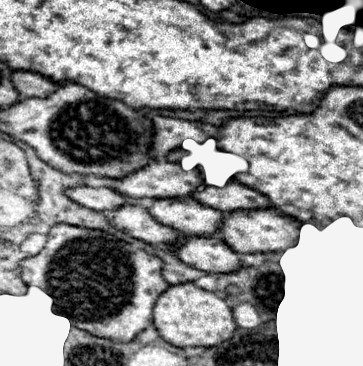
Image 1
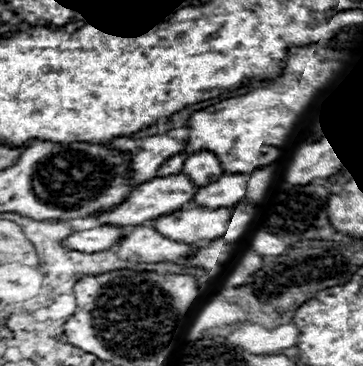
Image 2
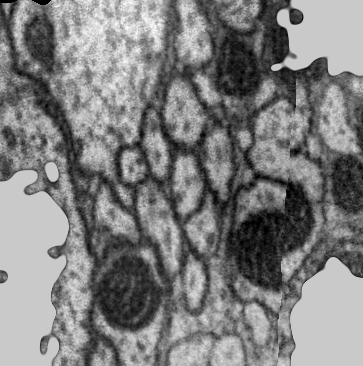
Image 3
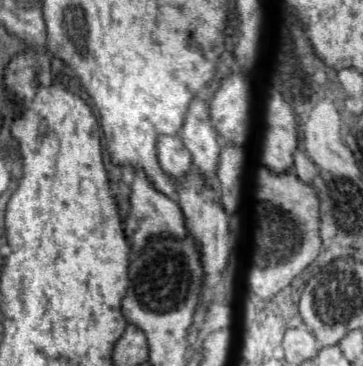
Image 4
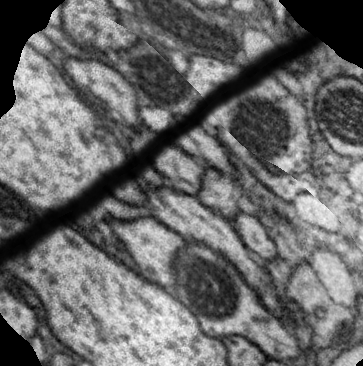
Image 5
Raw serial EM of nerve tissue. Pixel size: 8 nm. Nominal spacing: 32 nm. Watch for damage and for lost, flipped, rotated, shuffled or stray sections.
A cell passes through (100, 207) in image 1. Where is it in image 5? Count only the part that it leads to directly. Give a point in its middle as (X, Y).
(252, 230)

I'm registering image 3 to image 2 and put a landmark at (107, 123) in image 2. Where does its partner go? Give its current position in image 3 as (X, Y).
(76, 252)

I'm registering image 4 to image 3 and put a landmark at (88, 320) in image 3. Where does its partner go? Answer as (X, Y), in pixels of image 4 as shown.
(118, 303)

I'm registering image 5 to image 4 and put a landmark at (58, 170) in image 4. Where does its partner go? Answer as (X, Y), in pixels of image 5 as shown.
(56, 268)

